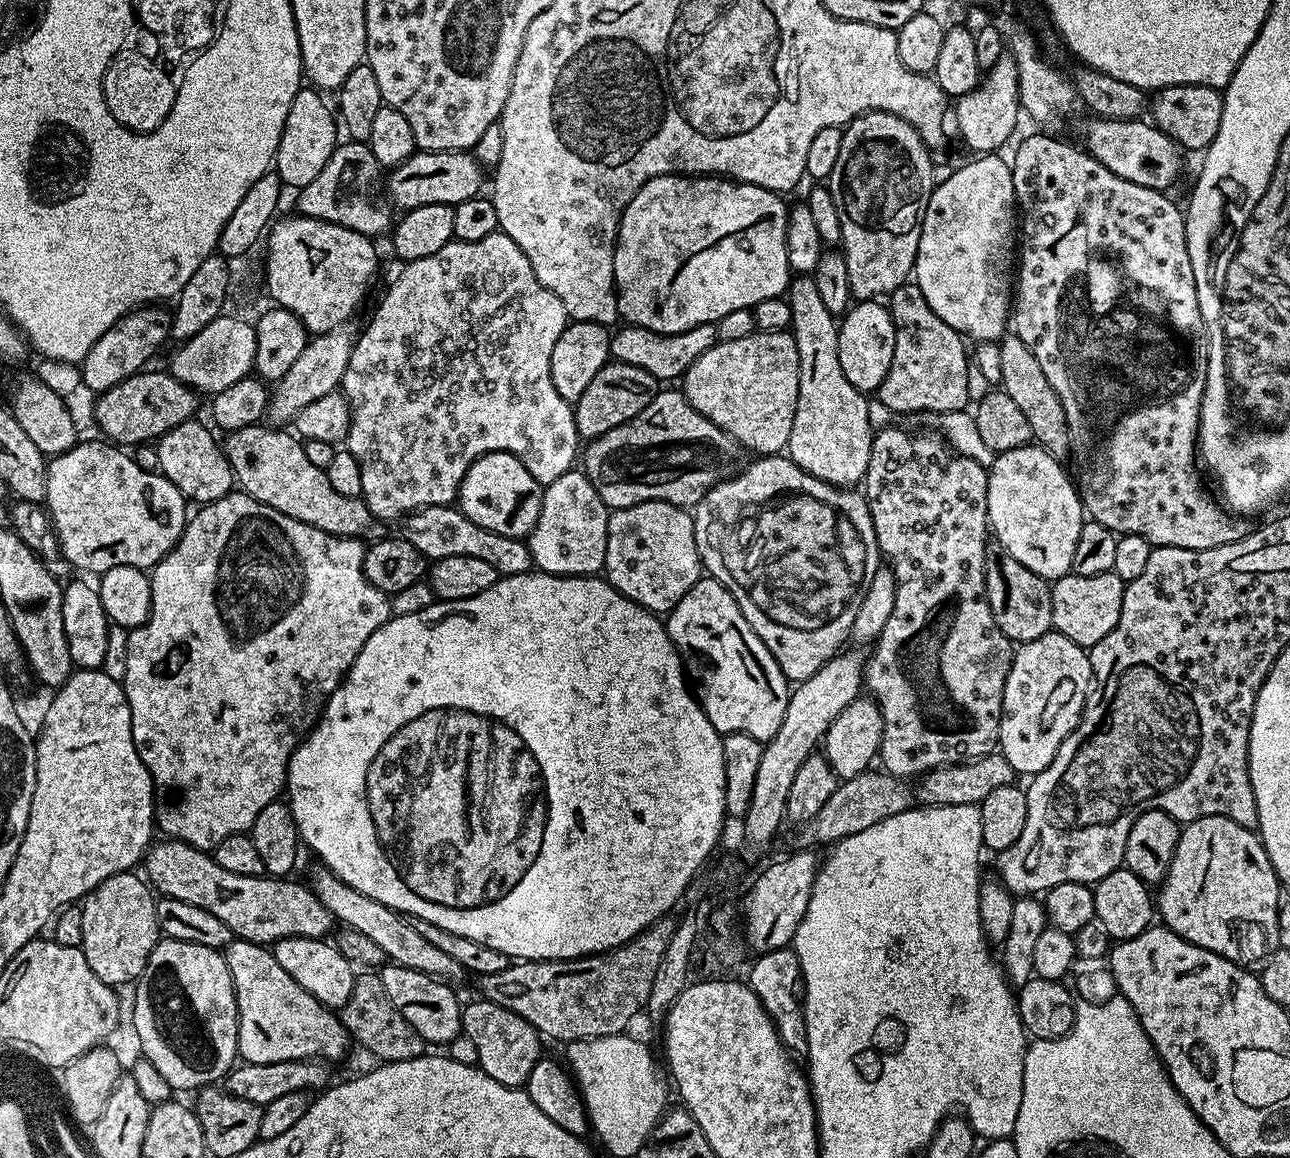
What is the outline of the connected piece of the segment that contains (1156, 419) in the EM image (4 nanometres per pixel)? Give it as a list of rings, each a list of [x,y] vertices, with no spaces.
[[[1028,136],[1028,137],[1026,137],[1026,138],[1025,138],[1025,140],[1024,140],[1024,141],[1022,141],[1022,142],[1021,142],[1021,144],[1020,144],[1020,145],[1018,145],[1018,146],[1017,146],[1017,148],[1016,148],[1016,153],[1014,153],[1014,154],[1013,154],[1013,156],[1010,156],[1010,163],[1011,163],[1011,166],[1012,166],[1012,177],[1013,177],[1013,178],[1014,178],[1014,194],[1015,194],[1015,195],[1016,195],[1016,207],[1017,207],[1017,209],[1018,209],[1018,212],[1019,212],[1019,215],[1020,215],[1020,216],[1021,216],[1021,217],[1022,217],[1022,239],[1021,239],[1021,240],[1020,240],[1020,241],[1019,241],[1019,244],[1018,244],[1018,283],[1017,283],[1017,284],[1016,284],[1016,285],[1015,285],[1015,288],[1014,288],[1014,311],[1013,311],[1013,312],[1012,312],[1012,313],[1011,313],[1011,316],[1010,316],[1010,324],[1011,324],[1011,327],[1012,327],[1012,328],[1013,328],[1013,329],[1014,329],[1014,335],[1016,335],[1016,336],[1017,336],[1017,337],[1018,337],[1018,338],[1022,338],[1022,342],[1026,342],[1026,346],[1030,346],[1030,351],[1031,351],[1031,352],[1033,352],[1033,354],[1034,354],[1034,358],[1038,358],[1038,362],[1039,362],[1039,363],[1040,363],[1040,365],[1042,365],[1042,371],[1044,371],[1044,373],[1045,373],[1045,374],[1046,374],[1046,379],[1048,379],[1048,381],[1049,381],[1049,382],[1050,382],[1050,386],[1054,386],[1054,394],[1058,394],[1058,398],[1062,398],[1062,410],[1066,410],[1066,422],[1067,422],[1067,423],[1068,423],[1068,425],[1069,425],[1069,426],[1070,426],[1070,430],[1071,430],[1071,431],[1072,431],[1072,439],[1073,439],[1073,441],[1076,441],[1076,442],[1078,442],[1078,452],[1079,452],[1079,448],[1080,448],[1080,480],[1079,480],[1079,476],[1078,476],[1078,491],[1079,491],[1079,494],[1080,494],[1080,500],[1081,500],[1081,501],[1082,501],[1082,502],[1083,502],[1083,504],[1084,504],[1084,511],[1085,511],[1085,513],[1087,513],[1087,515],[1088,515],[1088,516],[1089,516],[1089,517],[1091,517],[1091,519],[1094,519],[1094,520],[1097,520],[1097,521],[1098,521],[1098,522],[1102,522],[1102,526],[1106,526],[1106,527],[1107,527],[1107,528],[1109,528],[1109,530],[1110,530],[1110,531],[1112,531],[1112,532],[1114,532],[1114,533],[1117,533],[1117,534],[1119,534],[1119,535],[1120,535],[1120,536],[1141,536],[1141,537],[1142,537],[1142,538],[1146,538],[1146,539],[1147,539],[1147,540],[1149,540],[1149,541],[1150,541],[1150,542],[1151,542],[1151,544],[1153,544],[1153,545],[1154,545],[1154,546],[1155,546],[1155,547],[1158,547],[1158,548],[1165,548],[1165,547],[1166,547],[1166,546],[1178,546],[1178,547],[1179,547],[1179,548],[1181,548],[1181,549],[1182,549],[1182,550],[1210,550],[1210,549],[1211,549],[1211,548],[1213,548],[1213,547],[1214,547],[1214,546],[1226,546],[1226,545],[1227,545],[1227,544],[1229,544],[1229,543],[1230,543],[1230,542],[1238,542],[1238,541],[1239,541],[1239,540],[1240,540],[1240,539],[1242,539],[1242,537],[1244,537],[1244,536],[1246,536],[1246,535],[1248,535],[1248,533],[1249,533],[1249,531],[1250,531],[1250,525],[1248,525],[1248,524],[1249,524],[1249,521],[1248,521],[1248,520],[1247,520],[1247,519],[1244,519],[1244,518],[1237,518],[1237,517],[1236,517],[1236,516],[1235,516],[1235,515],[1233,515],[1233,513],[1231,513],[1231,512],[1229,512],[1229,511],[1228,511],[1228,509],[1227,509],[1227,508],[1225,508],[1225,507],[1224,507],[1224,505],[1223,505],[1223,503],[1221,503],[1221,501],[1220,501],[1220,500],[1219,500],[1219,499],[1216,499],[1216,500],[1212,500],[1212,496],[1211,496],[1211,494],[1210,494],[1210,493],[1208,493],[1208,492],[1207,492],[1207,490],[1206,490],[1206,489],[1204,489],[1204,484],[1203,484],[1203,482],[1202,482],[1202,481],[1200,481],[1200,476],[1199,476],[1199,474],[1198,474],[1198,473],[1196,473],[1196,468],[1197,468],[1197,469],[1198,469],[1198,437],[1199,437],[1199,434],[1200,434],[1200,403],[1201,403],[1201,402],[1202,402],[1202,394],[1203,394],[1203,393],[1204,393],[1204,387],[1205,387],[1205,386],[1206,386],[1206,362],[1207,362],[1207,361],[1208,361],[1208,339],[1207,339],[1207,338],[1206,338],[1206,330],[1205,330],[1205,329],[1204,329],[1204,323],[1203,323],[1203,322],[1202,322],[1202,320],[1196,320],[1196,322],[1172,322],[1172,320],[1170,320],[1170,314],[1168,314],[1168,310],[1164,310],[1164,308],[1160,308],[1160,306],[1154,306],[1154,288],[1138,288],[1138,292],[1084,292],[1084,294],[1072,294],[1072,296],[1070,296],[1070,298],[1058,298],[1058,294],[1060,294],[1060,288],[1062,288],[1062,284],[1064,284],[1064,280],[1066,280],[1066,276],[1068,276],[1068,272],[1072,272],[1072,270],[1074,270],[1074,266],[1076,266],[1076,260],[1080,260],[1080,258],[1082,258],[1082,256],[1086,256],[1086,254],[1082,254],[1082,252],[1088,252],[1088,250],[1096,250],[1096,248],[1100,248],[1100,250],[1102,250],[1102,242],[1120,242],[1120,240],[1122,240],[1122,238],[1120,238],[1120,236],[1128,236],[1128,234],[1144,234],[1144,232],[1146,232],[1146,228],[1148,228],[1148,224],[1150,224],[1150,222],[1154,222],[1154,218],[1156,218],[1156,222],[1158,222],[1158,224],[1160,224],[1160,226],[1162,226],[1162,228],[1160,228],[1160,230],[1162,230],[1162,232],[1164,232],[1164,224],[1166,224],[1166,236],[1168,236],[1168,242],[1180,242],[1180,240],[1182,240],[1182,234],[1186,234],[1186,226],[1185,226],[1185,225],[1184,225],[1184,217],[1185,217],[1185,213],[1184,213],[1184,212],[1183,212],[1183,211],[1182,211],[1182,208],[1181,208],[1181,205],[1180,205],[1180,208],[1179,208],[1179,206],[1178,206],[1178,205],[1176,205],[1176,204],[1175,204],[1175,202],[1174,202],[1174,201],[1172,201],[1172,200],[1171,200],[1171,198],[1170,198],[1170,197],[1168,197],[1168,194],[1165,194],[1165,193],[1164,193],[1164,192],[1163,192],[1163,191],[1161,191],[1161,189],[1159,189],[1159,188],[1147,188],[1147,187],[1146,187],[1146,186],[1138,186],[1138,185],[1137,185],[1137,184],[1135,184],[1135,183],[1134,183],[1134,182],[1126,182],[1126,178],[1118,178],[1118,174],[1114,174],[1114,173],[1113,173],[1113,172],[1111,172],[1111,171],[1110,171],[1110,170],[1106,170],[1106,166],[1102,166],[1102,165],[1101,165],[1101,164],[1100,164],[1100,163],[1098,163],[1098,161],[1096,161],[1096,159],[1095,159],[1095,158],[1093,158],[1093,156],[1092,156],[1092,155],[1091,155],[1091,154],[1090,154],[1090,153],[1089,153],[1089,152],[1088,152],[1088,151],[1086,151],[1086,150],[1085,150],[1085,149],[1084,149],[1084,148],[1083,148],[1083,147],[1080,147],[1080,146],[1077,146],[1077,148],[1075,148],[1075,146],[1074,146],[1074,145],[1072,145],[1072,144],[1067,144],[1067,142],[1066,142],[1066,141],[1064,141],[1064,140],[1055,140],[1055,138],[1054,138],[1054,137],[1052,137],[1052,136]]]

